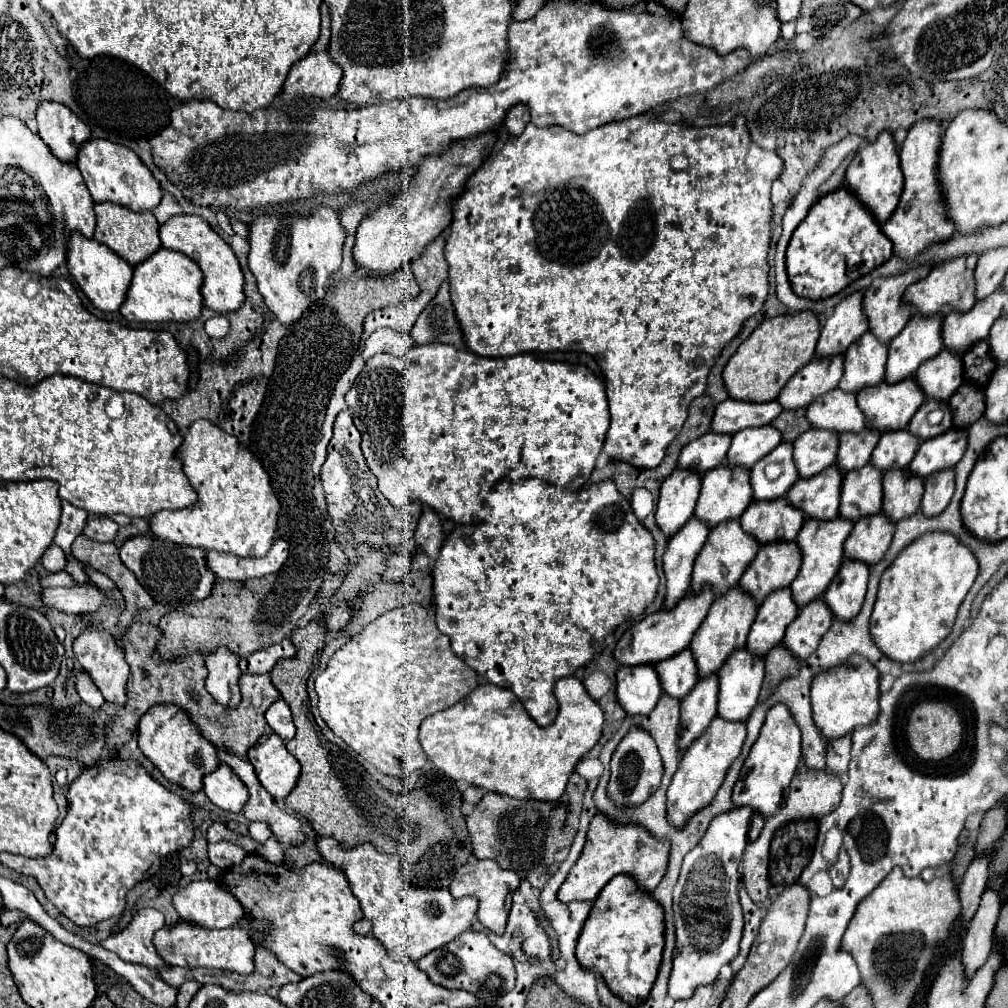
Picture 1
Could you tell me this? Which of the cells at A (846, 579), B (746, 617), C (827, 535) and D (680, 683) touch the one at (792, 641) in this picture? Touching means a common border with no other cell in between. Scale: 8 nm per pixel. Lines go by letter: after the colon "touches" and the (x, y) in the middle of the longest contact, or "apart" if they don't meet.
A: touches (828, 607)
B: apart
C: touches (810, 602)
D: apart

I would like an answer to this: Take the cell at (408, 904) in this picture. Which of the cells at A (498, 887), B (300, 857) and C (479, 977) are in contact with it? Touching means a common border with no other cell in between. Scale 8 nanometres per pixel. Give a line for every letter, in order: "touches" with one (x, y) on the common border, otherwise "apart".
A: touches (466, 896)
B: touches (323, 855)
C: touches (444, 945)

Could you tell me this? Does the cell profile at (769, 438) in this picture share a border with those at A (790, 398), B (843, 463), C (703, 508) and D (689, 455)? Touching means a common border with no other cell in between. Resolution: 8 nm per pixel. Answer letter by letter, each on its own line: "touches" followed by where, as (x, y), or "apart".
A: apart
B: apart
C: touches (736, 466)
D: touches (729, 447)

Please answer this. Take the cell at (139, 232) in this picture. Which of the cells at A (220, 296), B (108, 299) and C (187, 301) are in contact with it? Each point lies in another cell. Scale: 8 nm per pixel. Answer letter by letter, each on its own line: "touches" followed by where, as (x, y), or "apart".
A: touches (158, 235)
B: touches (113, 251)
C: touches (147, 256)

